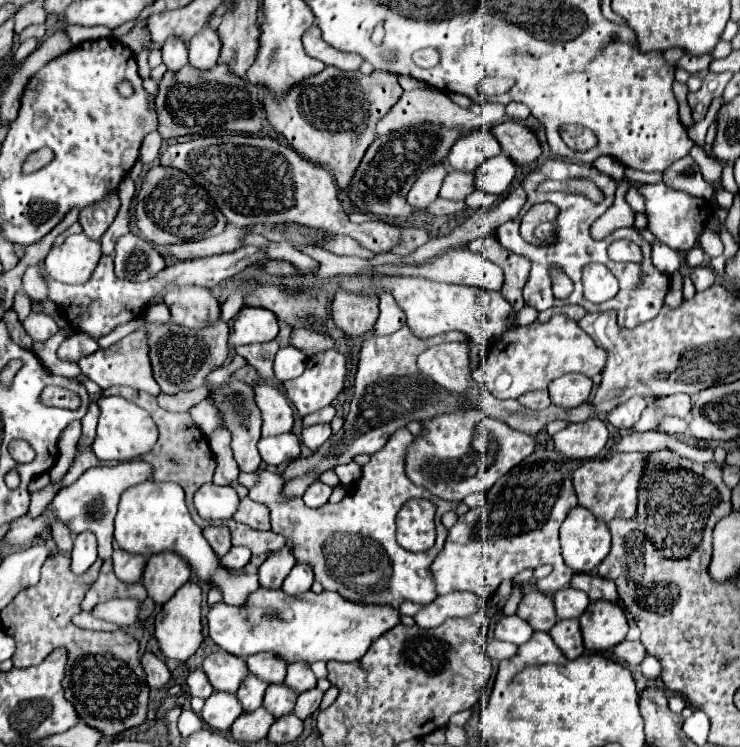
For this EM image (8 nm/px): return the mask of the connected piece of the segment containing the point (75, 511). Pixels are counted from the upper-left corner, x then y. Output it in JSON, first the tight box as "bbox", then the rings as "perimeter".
{"bbox":[5,460,153,560],"perimeter":[[[143,460],[119,462],[117,466],[91,468],[75,484],[61,488],[55,494],[53,502],[47,506],[47,510],[37,520],[29,520],[27,516],[21,516],[19,520],[15,520],[11,524],[11,530],[7,532],[5,540],[11,542],[11,544],[29,544],[35,536],[39,536],[51,524],[53,518],[59,518],[69,526],[69,530],[73,534],[79,534],[83,530],[95,532],[97,542],[99,542],[99,558],[107,560],[113,554],[113,546],[111,546],[111,542],[113,542],[113,518],[117,514],[117,504],[119,504],[121,494],[129,486],[147,482],[151,478],[153,478],[153,466],[149,462],[143,462]]]}

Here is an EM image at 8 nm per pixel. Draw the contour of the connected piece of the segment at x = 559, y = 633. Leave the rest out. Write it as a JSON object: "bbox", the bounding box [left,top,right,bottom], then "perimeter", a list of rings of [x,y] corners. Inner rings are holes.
{"bbox":[549,620,585,660],"perimeter":[[[559,620],[551,628],[549,636],[565,652],[565,656],[569,656],[569,660],[573,660],[585,652],[585,644],[581,640],[581,630],[579,630],[577,620]]]}

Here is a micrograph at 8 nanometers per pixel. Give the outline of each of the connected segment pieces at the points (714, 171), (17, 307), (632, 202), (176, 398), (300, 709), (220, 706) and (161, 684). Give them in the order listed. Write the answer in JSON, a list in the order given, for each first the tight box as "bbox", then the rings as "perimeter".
[{"bbox":[689,146,723,184],"perimeter":[[[693,146],[691,152],[689,152],[689,156],[697,162],[697,166],[701,168],[701,174],[705,176],[705,180],[707,180],[709,184],[713,184],[713,180],[719,182],[719,176],[721,176],[721,168],[723,168],[723,166],[721,166],[715,158],[707,156],[699,146]]]},{"bbox":[13,289,31,323],"perimeter":[[[21,289],[15,295],[13,309],[17,313],[19,321],[21,323],[23,323],[25,318],[27,318],[27,316],[30,314],[31,301],[25,294],[24,290]]]},{"bbox":[625,184,645,212],"perimeter":[[[635,184],[629,186],[629,190],[627,190],[627,194],[625,194],[625,200],[627,200],[627,204],[629,204],[635,212],[645,212],[645,204],[643,204],[641,196],[637,196],[637,186],[635,186]]]},{"bbox":[157,386,207,412],"perimeter":[[[199,386],[193,392],[177,392],[177,394],[159,394],[157,402],[161,408],[171,412],[187,412],[195,404],[207,398],[207,386]]]},{"bbox":[293,688,323,720],"perimeter":[[[319,688],[301,692],[299,698],[297,698],[297,704],[295,704],[295,710],[293,710],[293,712],[295,712],[301,720],[305,720],[307,716],[311,716],[311,714],[319,708],[321,700],[323,700],[323,692],[321,692]]]},{"bbox":[201,692,243,730],"perimeter":[[[213,692],[201,710],[203,722],[215,730],[229,730],[231,724],[241,714],[243,714],[241,702],[237,700],[235,694],[229,692]]]},{"bbox":[141,652,171,690],"perimeter":[[[145,652],[141,662],[143,662],[143,668],[147,672],[147,684],[153,690],[167,690],[169,680],[171,680],[171,672],[165,666],[165,662],[159,656],[151,654],[151,652]]]}]

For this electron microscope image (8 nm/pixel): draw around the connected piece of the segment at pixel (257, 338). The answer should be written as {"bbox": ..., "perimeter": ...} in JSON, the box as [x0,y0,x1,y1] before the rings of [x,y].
{"bbox":[229,306,279,346],"perimeter":[[[243,306],[233,322],[233,332],[229,336],[231,346],[269,342],[277,336],[279,324],[273,312],[267,308],[249,308]]]}

